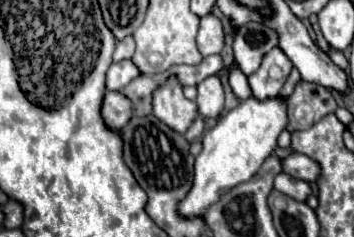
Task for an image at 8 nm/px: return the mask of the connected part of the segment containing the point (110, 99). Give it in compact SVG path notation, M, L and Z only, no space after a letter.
M107 91L103 101L103 119L113 129L119 131L125 123L129 123L133 115L133 103L121 91Z

